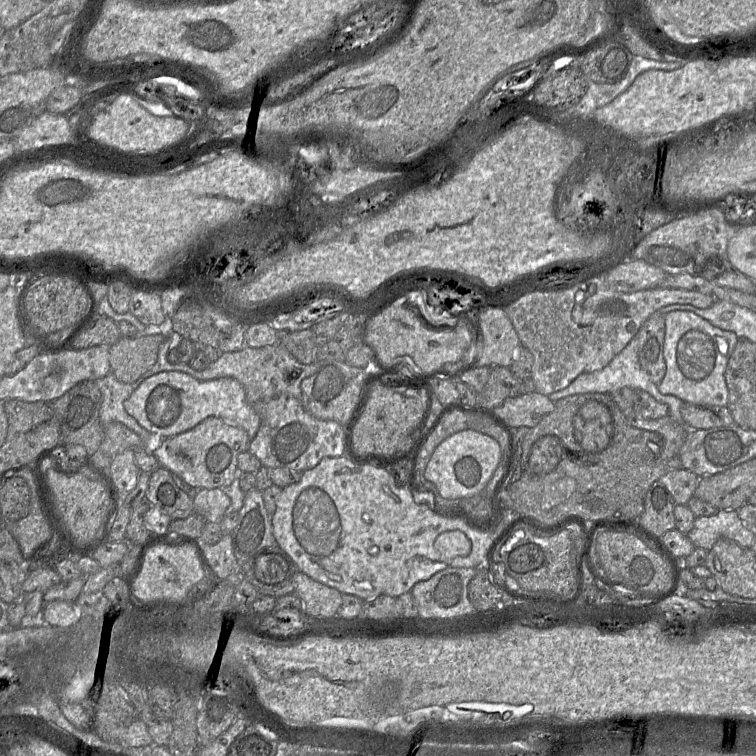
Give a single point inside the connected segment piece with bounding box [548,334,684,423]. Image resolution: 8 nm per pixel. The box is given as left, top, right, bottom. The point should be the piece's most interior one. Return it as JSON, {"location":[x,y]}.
{"location":[624,370]}

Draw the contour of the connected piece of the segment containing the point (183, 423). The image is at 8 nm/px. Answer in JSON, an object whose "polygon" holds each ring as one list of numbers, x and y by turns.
{"polygon":[[159,372,145,379,123,404,142,428,163,438,190,430,208,417,217,417,243,428,250,443,260,426,260,414,247,402,243,386,230,377,198,380,184,372]]}

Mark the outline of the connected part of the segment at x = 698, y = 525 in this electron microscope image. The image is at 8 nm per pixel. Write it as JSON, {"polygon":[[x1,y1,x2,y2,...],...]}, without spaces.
{"polygon":[[718,510,714,515,696,517,688,538,696,548,711,550,720,538,751,548,755,535,740,519,737,510]]}

